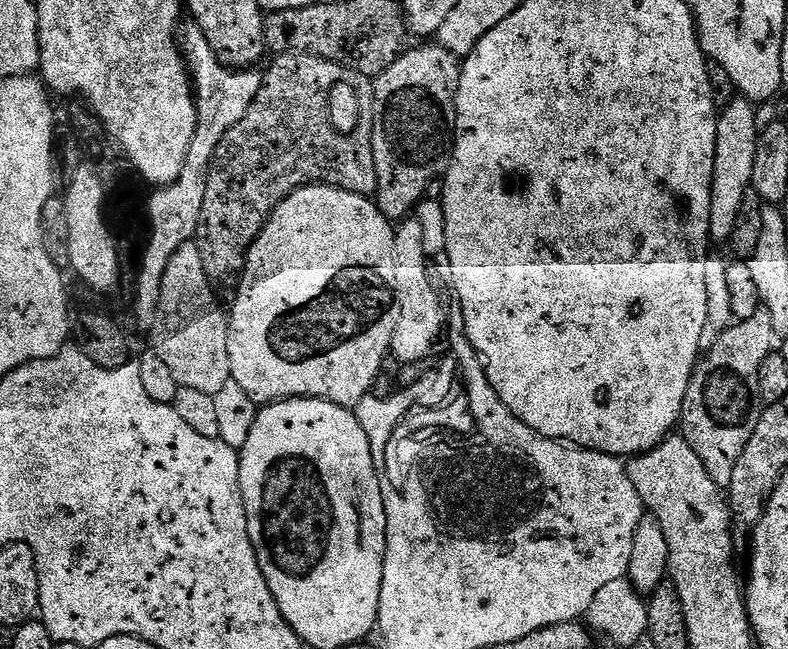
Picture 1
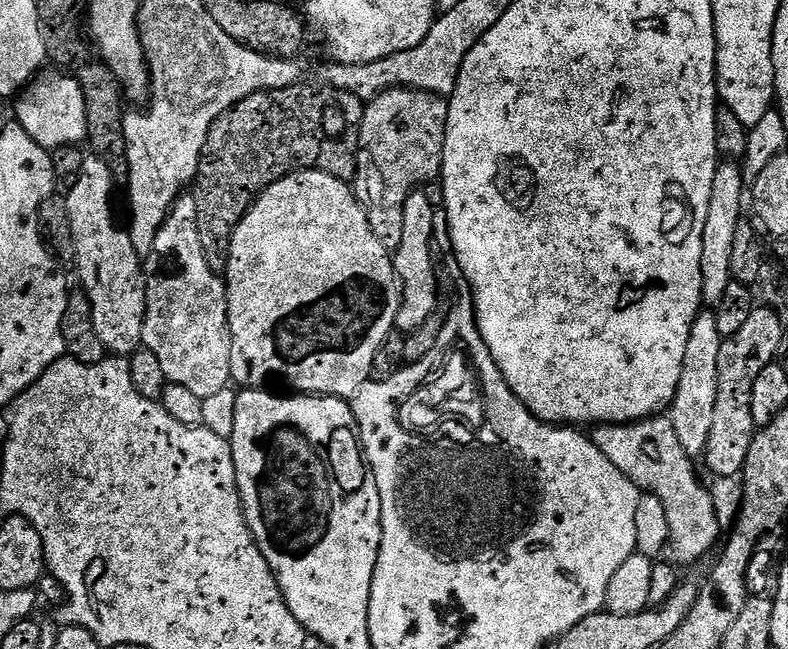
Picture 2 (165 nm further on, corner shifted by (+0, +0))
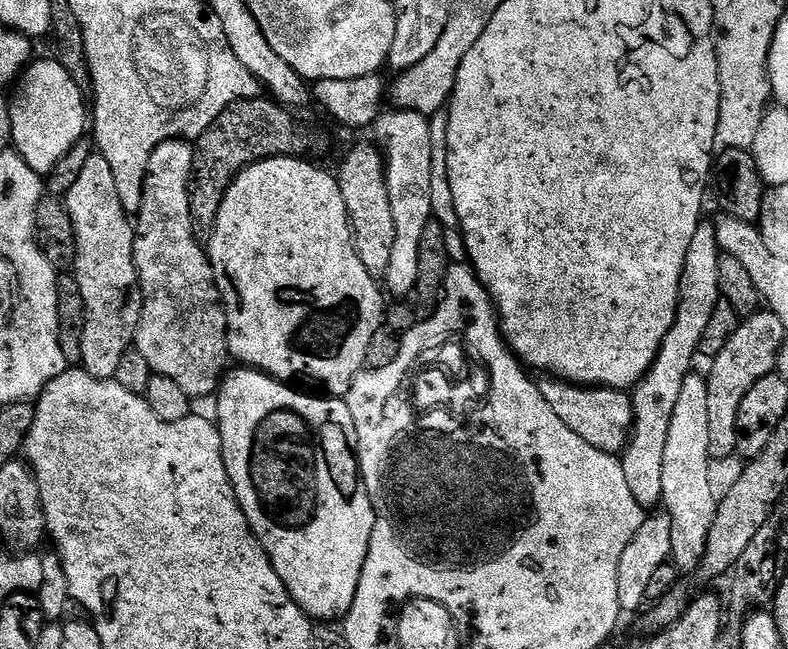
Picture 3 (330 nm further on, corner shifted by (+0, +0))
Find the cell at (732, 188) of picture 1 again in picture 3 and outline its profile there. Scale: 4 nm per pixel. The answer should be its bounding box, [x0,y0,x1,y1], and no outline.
[622,222,722,510]

